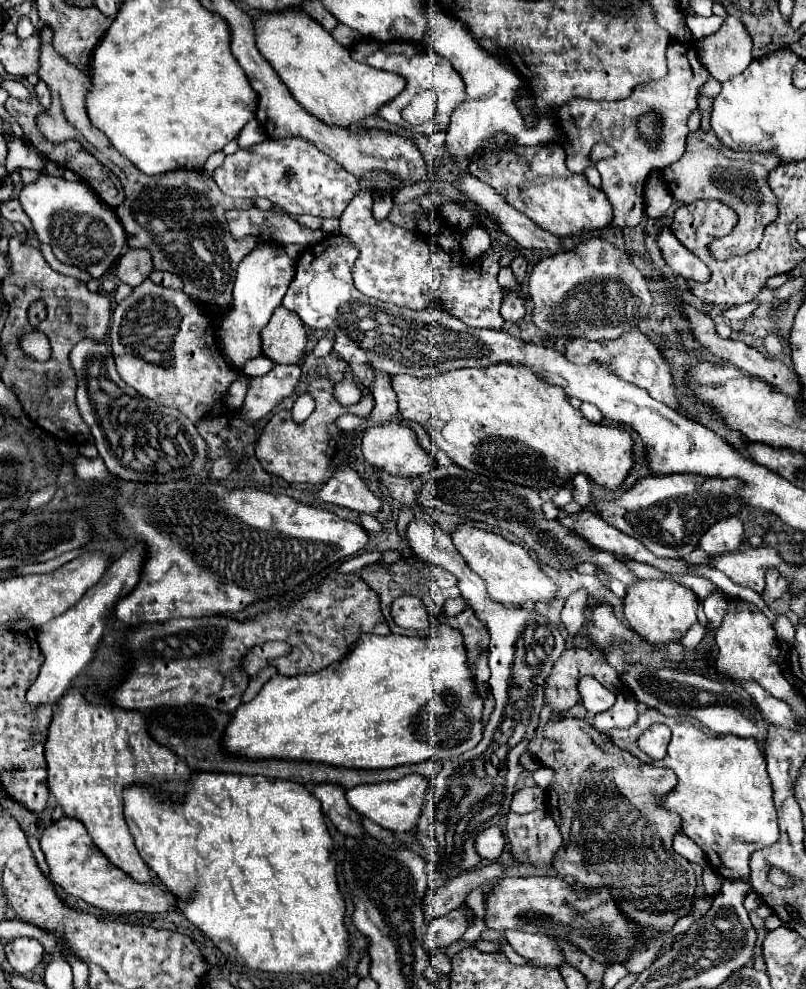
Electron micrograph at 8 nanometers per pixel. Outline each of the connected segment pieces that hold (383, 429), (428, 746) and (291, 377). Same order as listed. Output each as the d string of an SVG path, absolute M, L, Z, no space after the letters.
M389 423L389 425L377 425L361 435L361 451L363 457L369 465L383 469L391 475L401 475L401 477L419 477L425 475L433 469L433 457L421 449L417 435L413 429L399 425L399 423Z
M439 625L437 633L429 639L419 639L419 637L401 637L401 635L373 635L373 633L363 633L359 639L359 645L353 645L353 651L343 657L343 661L331 663L327 669L321 669L311 675L295 675L295 677L285 677L285 675L273 675L265 687L251 699L249 703L241 703L235 713L231 715L231 721L225 727L221 747L229 755L239 755L247 757L253 761L259 759L285 759L285 761L315 761L315 763L327 763L335 767L349 767L349 769L389 769L397 765L407 765L407 763L421 763L425 759L431 759L437 755L437 759L447 761L453 757L459 757L461 753L473 749L481 741L481 711L483 711L483 699L475 693L475 685L471 681L471 669L467 665L467 651L463 647L463 637L457 629L451 629L447 625Z
M273 365L273 369L263 377L251 379L243 417L247 417L247 421L257 421L259 417L269 415L277 403L281 403L295 391L299 377L299 365Z

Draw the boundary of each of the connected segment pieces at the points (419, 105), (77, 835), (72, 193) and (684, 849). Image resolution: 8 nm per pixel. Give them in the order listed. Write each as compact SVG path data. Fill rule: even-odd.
M421 93L403 109L403 119L409 121L411 125L419 125L419 123L429 121L433 111L435 111L433 93Z
M61 817L53 821L39 837L41 851L49 865L49 875L55 885L59 885L67 895L83 899L85 903L99 907L109 913L163 913L175 909L175 897L165 895L161 883L141 885L133 881L127 873L109 863L109 859L95 849L85 825L71 817Z
M41 173L35 183L23 187L19 201L33 223L37 239L49 243L61 263L89 273L91 279L101 279L123 255L127 243L125 229L115 211L87 183Z
M679 833L675 839L673 839L673 849L683 855L685 859L689 859L691 863L697 863L701 867L707 867L707 859L705 859L705 853L701 851L701 847L697 847L685 833Z

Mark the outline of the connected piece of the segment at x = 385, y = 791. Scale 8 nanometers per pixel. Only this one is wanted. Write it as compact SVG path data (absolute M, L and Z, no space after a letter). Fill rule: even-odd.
M407 775L399 781L387 781L387 783L375 783L375 785L357 785L357 787L347 791L347 801L357 813L375 821L383 829L397 831L397 833L411 833L417 829L427 789L429 789L429 783L425 777Z

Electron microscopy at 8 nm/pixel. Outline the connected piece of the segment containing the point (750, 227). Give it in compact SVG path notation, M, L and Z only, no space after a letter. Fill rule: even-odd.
M711 131L689 133L685 155L671 165L677 181L685 181L685 203L697 199L717 199L731 207L739 217L737 227L727 237L711 243L711 253L715 259L721 261L753 251L763 237L763 229L777 219L777 197L767 185L767 177L777 165L779 159L771 153L737 153L725 149Z

